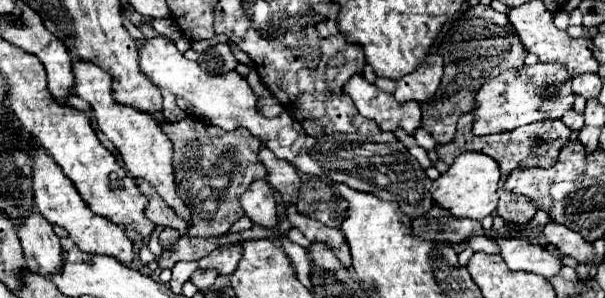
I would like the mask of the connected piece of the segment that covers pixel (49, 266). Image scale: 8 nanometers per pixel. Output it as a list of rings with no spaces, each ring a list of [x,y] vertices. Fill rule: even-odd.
[[[33,213],[33,217],[25,217],[17,235],[21,239],[25,261],[31,273],[39,273],[39,275],[61,273],[63,269],[61,241],[53,233],[51,223],[45,221],[41,213]]]

